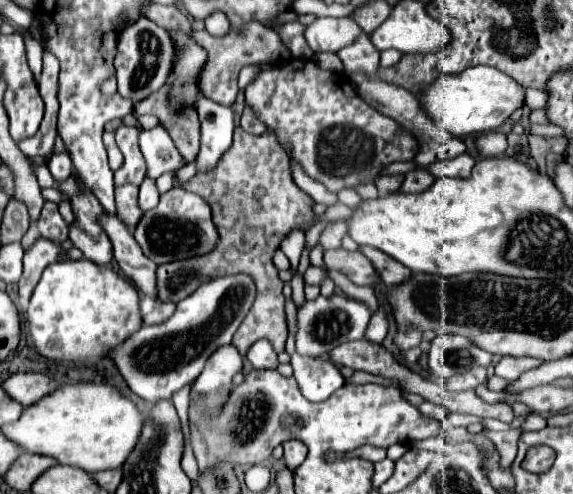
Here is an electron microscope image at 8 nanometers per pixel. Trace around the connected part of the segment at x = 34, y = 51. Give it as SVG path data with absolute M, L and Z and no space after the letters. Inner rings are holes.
M27 30L21 34L25 40L25 48L27 48L27 60L29 60L29 68L33 72L34 80L39 81L43 66L43 46L37 42L37 38Z

